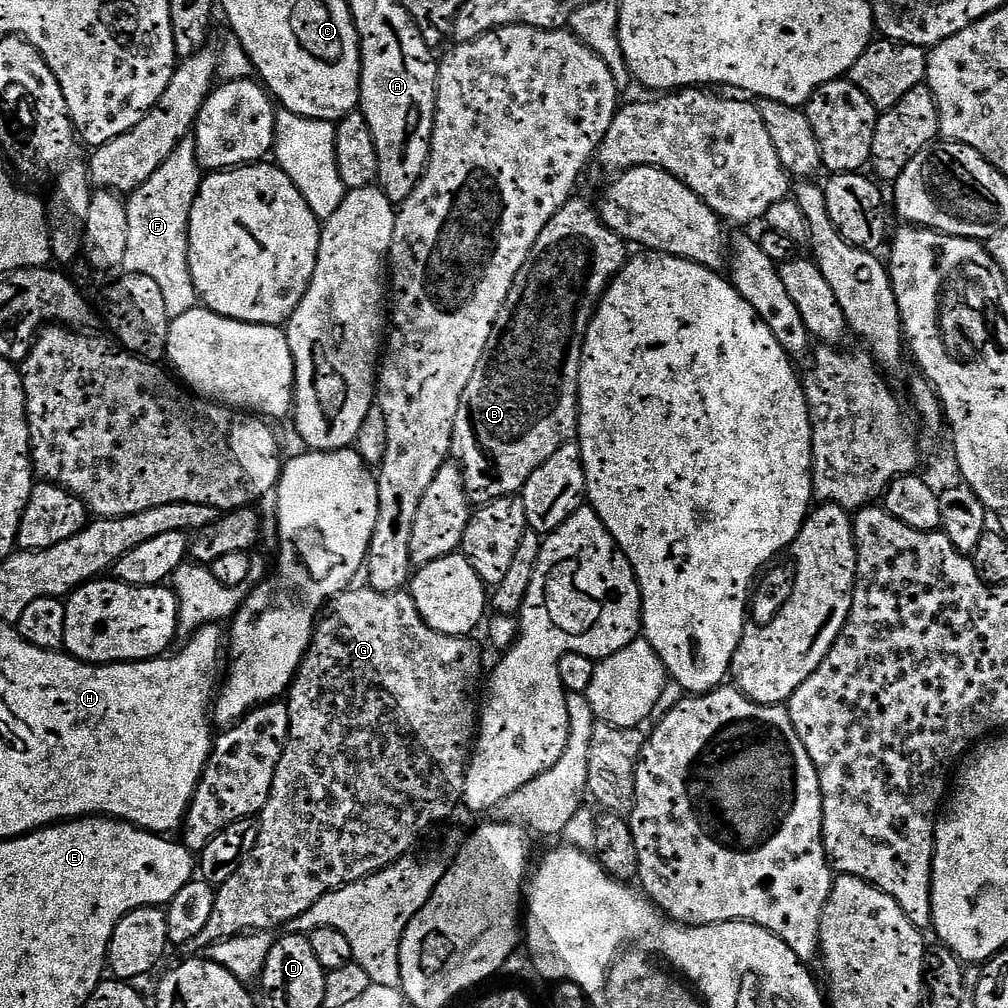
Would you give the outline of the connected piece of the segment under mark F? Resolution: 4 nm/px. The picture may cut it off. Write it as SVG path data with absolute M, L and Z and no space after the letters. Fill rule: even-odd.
M189 138L150 174L150 178L127 197L130 238L123 267L158 282L170 317L186 314L198 306L198 295L188 261L188 223L194 198L200 189L202 169L196 157L196 141Z

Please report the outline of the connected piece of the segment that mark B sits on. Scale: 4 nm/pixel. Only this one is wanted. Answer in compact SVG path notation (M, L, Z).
M579 198L567 200L558 210L558 214L554 214L554 218L550 218L550 222L542 230L542 234L538 234L538 242L534 242L528 260L517 274L514 286L504 303L504 308L496 320L496 328L482 354L480 364L474 370L474 378L470 378L470 382L462 394L462 402L458 406L458 418L454 418L451 455L454 457L455 463L459 464L461 472L464 473L464 485L468 491L468 499L473 505L488 506L493 502L500 502L505 498L512 498L523 493L530 474L534 474L534 470L538 470L538 466L542 466L542 462L546 462L546 458L550 458L550 454L554 454L564 444L573 443L577 439L580 422L580 363L582 362L584 339L588 333L592 315L596 313L596 308L600 305L601 295L612 285L613 278L623 270L629 259L630 252L627 250L629 251L619 234L604 225L593 201L591 204L590 201L579 200Z

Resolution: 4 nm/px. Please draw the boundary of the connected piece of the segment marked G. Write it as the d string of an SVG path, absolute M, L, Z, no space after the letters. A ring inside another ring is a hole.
M353 586L348 589L347 592L341 592L339 596L335 596L334 599L327 605L326 611L321 615L317 625L316 633L312 635L312 645L308 647L308 653L304 656L304 662L301 664L299 671L296 672L296 677L292 680L292 686L286 693L286 703L289 708L289 736L287 742L285 742L284 753L281 756L281 760L277 764L277 772L273 778L272 793L269 794L269 800L265 806L258 813L258 819L260 822L260 837L258 842L254 846L254 850L250 854L250 858L246 858L246 862L242 862L242 866L238 866L238 870L234 874L230 874L230 878L226 878L226 882L219 885L216 890L216 898L212 914L208 924L204 926L204 929L194 936L192 939L185 940L181 943L180 950L183 950L184 956L188 958L195 957L207 949L212 944L216 944L219 941L229 940L232 937L245 935L253 931L275 931L276 928L286 924L293 923L296 917L304 914L306 910L315 904L322 895L327 892L334 891L336 888L342 888L350 883L356 883L360 879L364 879L367 876L373 875L378 871L386 867L390 867L400 857L407 857L412 847L420 840L420 835L423 834L427 828L432 828L435 824L440 824L447 818L448 812L455 809L455 796L459 795L461 776L463 775L464 756L467 755L468 740L473 737L477 737L478 733L478 717L481 713L481 700L482 700L482 678L480 682L480 671L484 668L484 660L480 657L478 649L472 645L471 639L463 636L447 636L442 634L438 630L434 630L430 625L422 618L422 614L418 614L418 606L414 602L414 598L404 590L397 593L395 592L379 592L373 588L367 586Z

